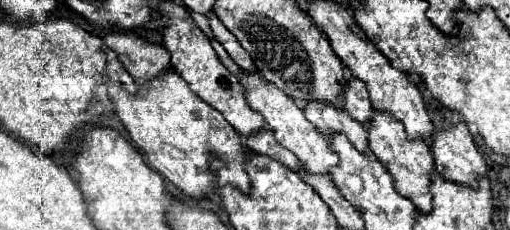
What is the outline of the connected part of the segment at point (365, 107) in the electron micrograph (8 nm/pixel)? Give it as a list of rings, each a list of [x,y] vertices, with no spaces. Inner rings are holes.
[[[354,75],[346,79],[344,109],[350,113],[350,117],[354,117],[360,123],[366,123],[372,117],[372,103],[368,99],[368,89]]]

